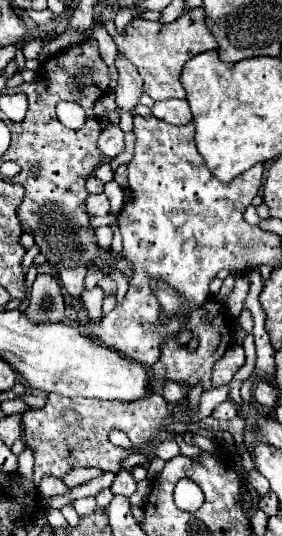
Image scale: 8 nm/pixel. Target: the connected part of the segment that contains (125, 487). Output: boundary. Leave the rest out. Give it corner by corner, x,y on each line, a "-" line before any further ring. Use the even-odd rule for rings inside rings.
124,469
124,471
118,471
118,473
116,473
116,479
114,479
114,483
112,483
110,489
112,489
116,495
128,497
128,495
132,495
132,493
136,491
136,481
134,481
132,473

